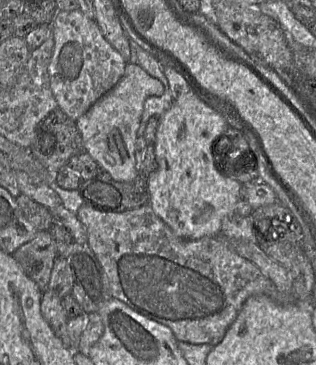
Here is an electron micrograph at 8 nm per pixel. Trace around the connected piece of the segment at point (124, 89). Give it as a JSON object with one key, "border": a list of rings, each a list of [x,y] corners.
{"border":[[[128,63],[120,81],[75,122],[81,133],[83,149],[118,182],[131,182],[139,172],[135,163],[137,130],[141,123],[145,100],[161,96],[163,84],[150,76],[137,63]]]}

